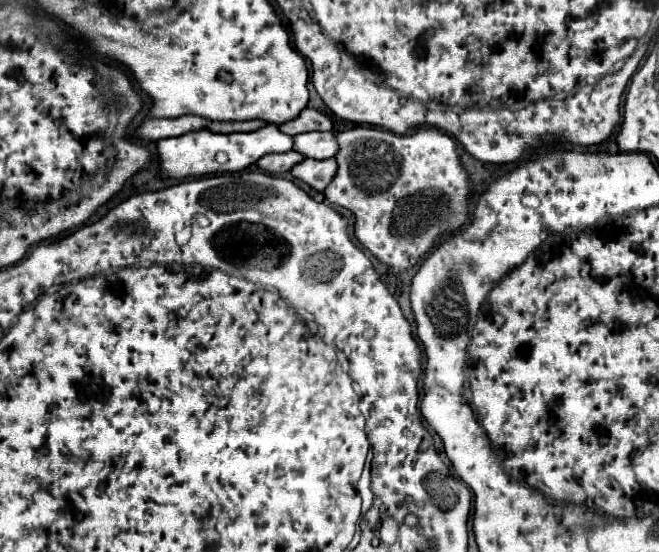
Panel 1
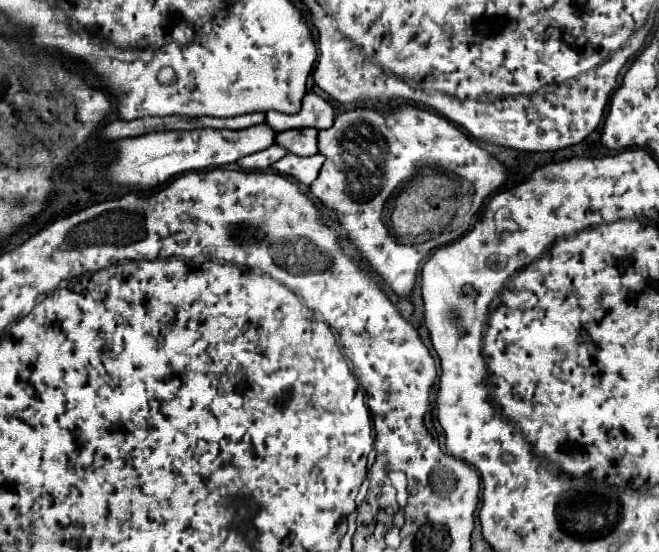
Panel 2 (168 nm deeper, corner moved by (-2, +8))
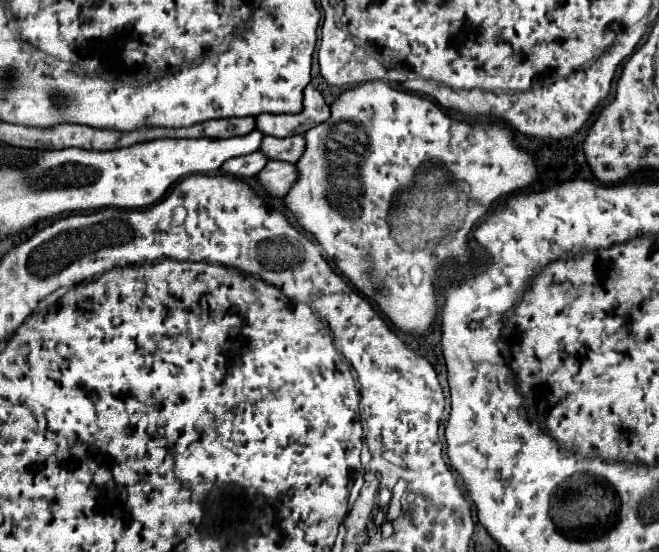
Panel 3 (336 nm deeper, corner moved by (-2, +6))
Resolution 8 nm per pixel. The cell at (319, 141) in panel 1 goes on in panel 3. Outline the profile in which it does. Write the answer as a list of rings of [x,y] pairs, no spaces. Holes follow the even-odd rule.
[[[263,136],[261,152],[269,160],[283,160],[289,164],[295,164],[305,150],[305,138],[303,136],[287,136],[287,138],[273,138]]]

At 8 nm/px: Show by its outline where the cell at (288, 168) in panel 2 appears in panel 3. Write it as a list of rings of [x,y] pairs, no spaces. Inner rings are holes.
[[[269,160],[267,166],[257,174],[259,186],[273,198],[283,198],[297,178],[297,168],[287,162]]]

